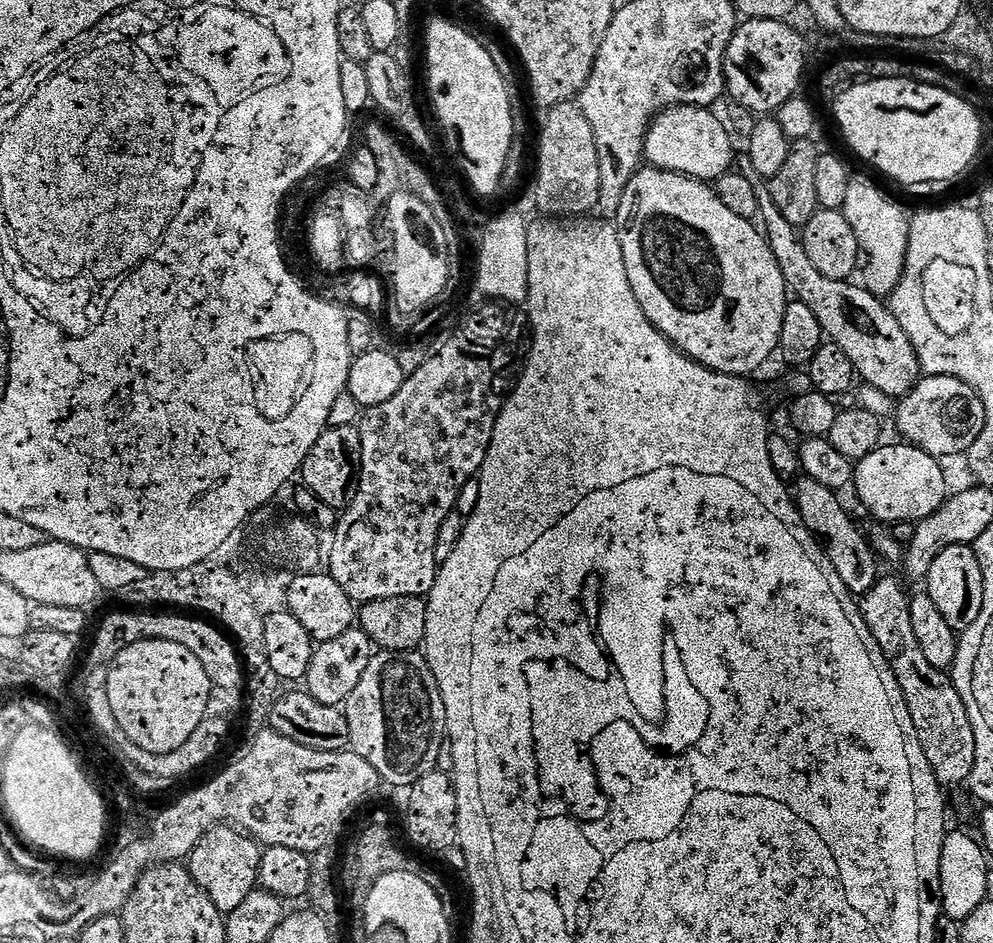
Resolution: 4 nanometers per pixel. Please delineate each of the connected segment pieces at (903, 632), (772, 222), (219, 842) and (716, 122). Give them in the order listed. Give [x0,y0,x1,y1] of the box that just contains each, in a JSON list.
[[858,576,974,786],[747,172,919,398],[186,826,261,914],[642,104,732,181]]

